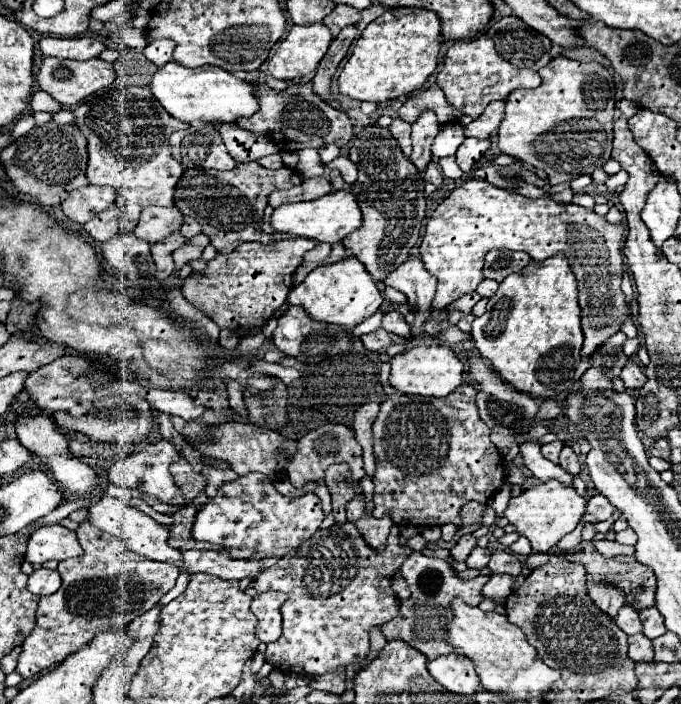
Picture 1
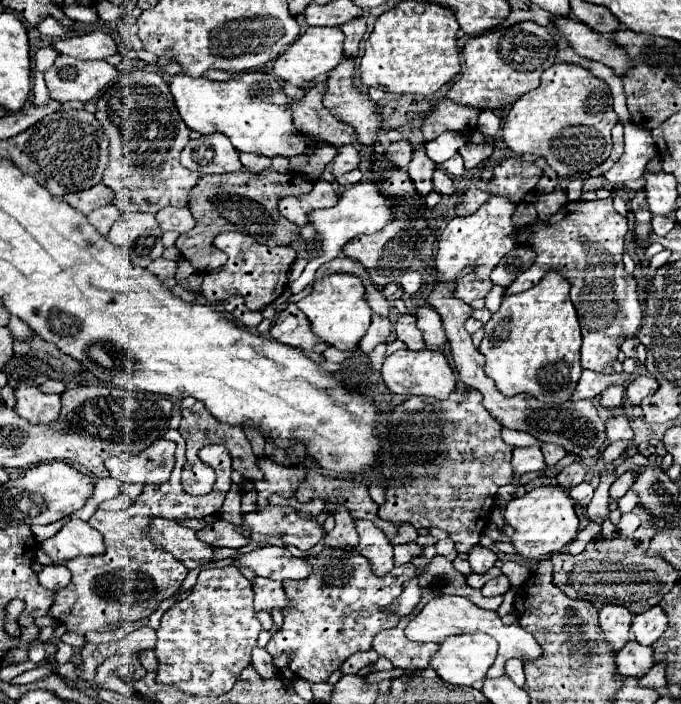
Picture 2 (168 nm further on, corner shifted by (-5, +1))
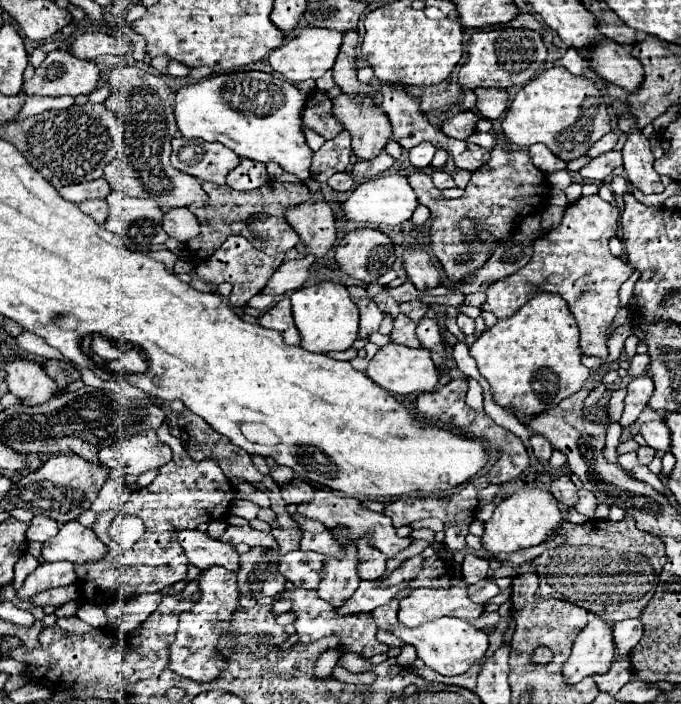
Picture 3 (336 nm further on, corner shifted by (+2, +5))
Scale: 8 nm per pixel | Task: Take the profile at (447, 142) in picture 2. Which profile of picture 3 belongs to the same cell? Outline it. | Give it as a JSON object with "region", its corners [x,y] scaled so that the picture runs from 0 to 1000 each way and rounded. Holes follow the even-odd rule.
{"region":[[[618,202],[618,205],[612,205],[609,210],[601,213],[601,227],[604,227],[604,233],[606,233],[609,239],[627,239],[627,236],[633,233],[633,227],[636,227],[639,213],[642,213],[642,210],[639,210],[636,205]]]}

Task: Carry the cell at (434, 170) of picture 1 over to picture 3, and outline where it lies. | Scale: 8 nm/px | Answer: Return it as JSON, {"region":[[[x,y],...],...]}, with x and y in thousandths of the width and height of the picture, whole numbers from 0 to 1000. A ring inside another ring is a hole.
{"region":[[[636,241],[633,253],[636,253],[636,261],[639,261],[645,270],[651,270],[651,267],[668,267],[665,253],[662,253],[656,244],[651,244],[651,241]]]}

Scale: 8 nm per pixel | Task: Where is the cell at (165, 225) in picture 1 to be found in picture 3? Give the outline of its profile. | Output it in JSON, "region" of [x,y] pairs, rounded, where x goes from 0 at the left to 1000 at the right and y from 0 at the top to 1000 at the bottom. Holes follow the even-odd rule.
{"region":[[[251,295],[239,307],[239,327],[251,338],[260,338],[263,344],[275,344],[278,338],[289,335],[292,318],[289,310],[275,295]]]}

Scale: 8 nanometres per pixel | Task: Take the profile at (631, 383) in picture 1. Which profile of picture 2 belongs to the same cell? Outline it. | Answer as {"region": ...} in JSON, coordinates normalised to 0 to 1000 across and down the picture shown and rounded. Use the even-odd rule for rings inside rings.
{"region":[[[940,534],[934,540],[928,540],[919,551],[919,568],[928,574],[928,577],[940,577],[940,571],[949,565],[949,563],[957,563],[957,557],[963,557],[966,551],[966,543],[960,537],[952,537],[952,534]]]}

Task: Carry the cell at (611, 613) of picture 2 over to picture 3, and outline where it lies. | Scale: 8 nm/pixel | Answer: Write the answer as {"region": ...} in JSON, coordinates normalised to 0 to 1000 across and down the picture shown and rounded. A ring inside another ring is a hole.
{"region":[[[871,875],[871,881],[844,906],[838,932],[827,946],[830,969],[847,972],[859,960],[891,955],[903,923],[900,889],[883,875]]]}

